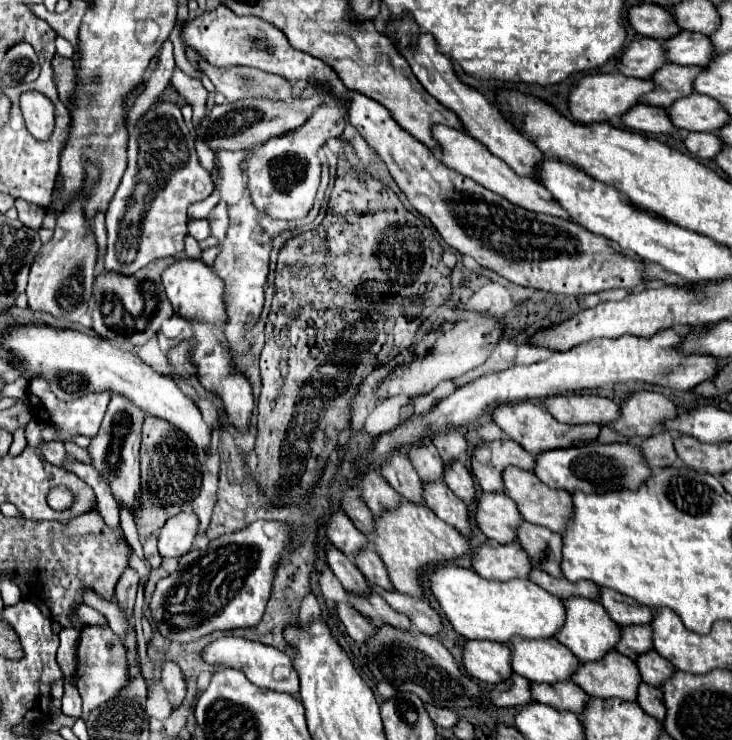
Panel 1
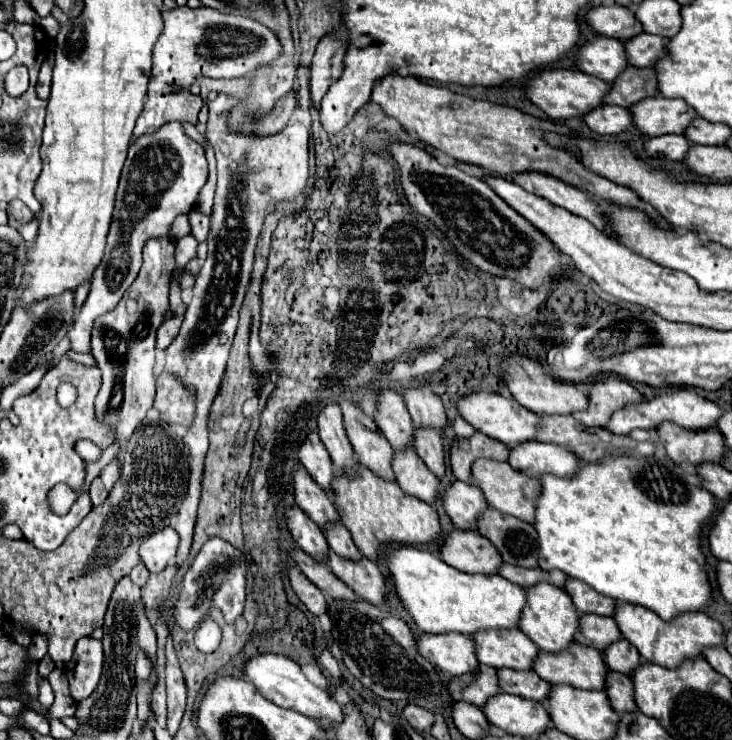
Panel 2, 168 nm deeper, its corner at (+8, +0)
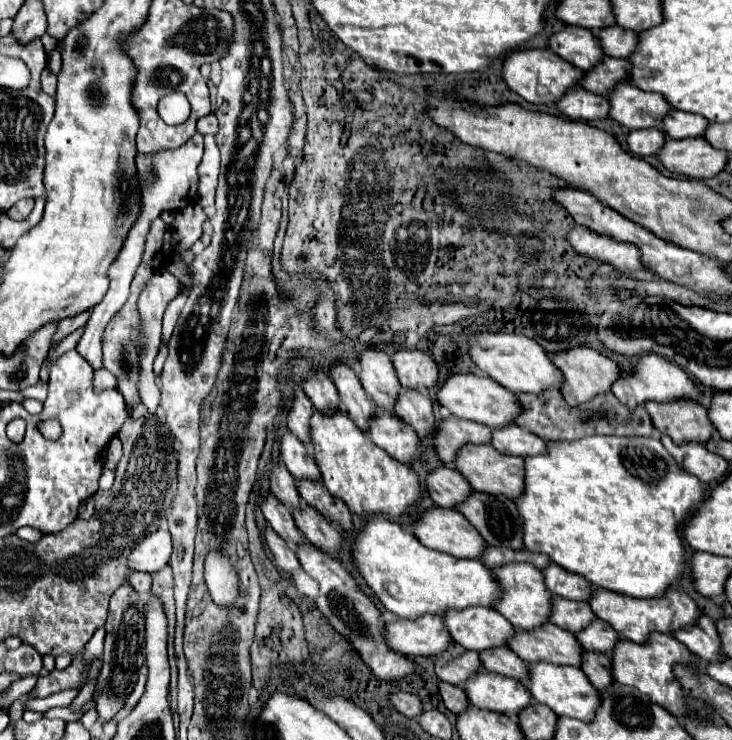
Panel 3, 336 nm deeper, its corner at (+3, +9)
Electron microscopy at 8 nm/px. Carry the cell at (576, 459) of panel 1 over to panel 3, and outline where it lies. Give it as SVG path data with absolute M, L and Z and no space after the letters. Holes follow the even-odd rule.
M507 425L501 429L493 429L491 433L491 445L503 453L503 455L539 455L545 453L543 439L533 435L531 431L525 431L517 425Z

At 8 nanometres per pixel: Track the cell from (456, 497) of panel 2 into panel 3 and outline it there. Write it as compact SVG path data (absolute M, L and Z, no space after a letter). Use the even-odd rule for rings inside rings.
M445 465L433 469L427 475L425 487L427 487L429 497L439 507L455 507L471 491L471 487L465 483L465 477L461 473L457 473L455 469L445 467Z

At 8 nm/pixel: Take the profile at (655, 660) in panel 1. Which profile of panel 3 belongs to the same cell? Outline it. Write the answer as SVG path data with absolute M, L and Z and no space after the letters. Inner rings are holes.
M593 619L593 623L589 623L579 633L573 633L573 637L577 637L577 643L585 651L601 651L601 653L611 653L619 639L619 635L613 631L613 627L609 627L601 619Z

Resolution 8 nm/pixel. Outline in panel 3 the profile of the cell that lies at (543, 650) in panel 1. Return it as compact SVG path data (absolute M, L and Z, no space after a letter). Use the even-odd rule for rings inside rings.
M467 607L461 611L445 611L441 615L443 625L453 643L471 651L485 651L505 645L505 639L513 637L515 627L491 607Z

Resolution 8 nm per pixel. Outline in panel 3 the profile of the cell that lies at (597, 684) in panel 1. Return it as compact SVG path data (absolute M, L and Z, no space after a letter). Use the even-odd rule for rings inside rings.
M543 623L531 631L517 631L513 639L505 643L527 663L549 661L555 665L575 665L581 659L581 645L575 641L573 633L559 629L553 623Z

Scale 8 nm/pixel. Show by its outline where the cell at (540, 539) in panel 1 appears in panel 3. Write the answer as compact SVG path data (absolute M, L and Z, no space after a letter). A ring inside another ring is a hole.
M471 491L471 495L455 509L465 515L487 545L523 549L521 519L517 519L517 507L513 507L513 501L505 495Z

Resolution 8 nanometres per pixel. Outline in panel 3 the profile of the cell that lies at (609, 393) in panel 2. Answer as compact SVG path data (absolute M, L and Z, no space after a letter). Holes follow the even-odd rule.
M571 347L567 351L559 351L559 353L549 353L549 359L553 361L553 365L563 373L563 383L559 385L561 395L565 397L565 401L569 405L577 405L577 403L585 403L589 399L593 399L593 395L605 393L611 389L611 383L619 377L619 367L605 355L601 355L599 351L591 349L591 347Z

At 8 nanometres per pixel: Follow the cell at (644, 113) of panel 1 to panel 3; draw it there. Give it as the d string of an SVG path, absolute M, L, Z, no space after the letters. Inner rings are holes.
M573 85L565 91L565 95L557 101L555 107L569 119L591 121L591 119L605 119L609 113L607 105L609 103L603 95L593 95L583 87Z

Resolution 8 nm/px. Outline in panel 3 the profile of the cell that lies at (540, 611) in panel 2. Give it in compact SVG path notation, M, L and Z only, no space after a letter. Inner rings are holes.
M509 563L503 567L493 567L491 575L497 579L497 585L501 587L501 599L497 599L491 607L499 611L509 623L513 623L515 629L529 631L549 619L551 595L549 591L545 591L545 585L541 583L541 571L533 569L529 563Z

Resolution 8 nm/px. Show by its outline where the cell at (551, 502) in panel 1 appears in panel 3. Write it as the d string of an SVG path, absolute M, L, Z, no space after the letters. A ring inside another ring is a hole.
M467 443L459 449L457 459L453 461L455 469L469 481L469 485L475 491L485 491L491 495L507 495L509 499L515 499L521 493L523 487L523 459L513 455L503 455L491 445L473 445Z

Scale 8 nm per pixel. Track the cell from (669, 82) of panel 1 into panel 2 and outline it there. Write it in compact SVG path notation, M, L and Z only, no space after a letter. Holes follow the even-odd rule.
M628 68L620 80L614 80L612 92L604 98L604 104L616 104L630 108L646 96L658 96L658 74L654 68Z

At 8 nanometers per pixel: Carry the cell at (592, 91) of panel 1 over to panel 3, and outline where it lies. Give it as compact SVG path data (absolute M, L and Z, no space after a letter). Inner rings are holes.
M515 49L505 57L501 73L505 85L529 103L555 103L571 85L577 83L577 79L581 79L581 75L583 71L553 55L549 49Z

